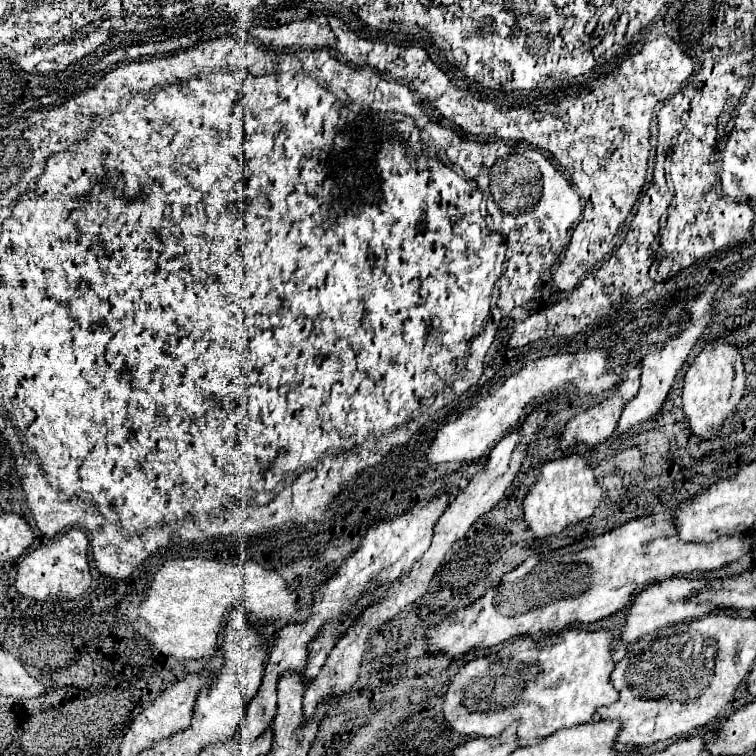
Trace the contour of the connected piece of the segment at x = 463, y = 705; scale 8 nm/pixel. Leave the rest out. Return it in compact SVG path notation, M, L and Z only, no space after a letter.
M565 628L539 640L519 636L491 648L485 656L479 648L469 654L469 660L449 684L443 704L445 720L459 734L493 738L517 722L517 734L525 744L541 742L559 728L587 724L597 708L611 706L619 698L611 684L611 672L615 670L613 642L615 636L607 628Z

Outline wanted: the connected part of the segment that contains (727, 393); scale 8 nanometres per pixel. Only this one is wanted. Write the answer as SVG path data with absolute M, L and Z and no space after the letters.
M725 342L705 346L703 352L695 358L691 368L687 370L683 386L683 410L689 418L691 432L701 440L717 438L721 424L733 416L733 408L743 398L743 388L745 370L739 350Z

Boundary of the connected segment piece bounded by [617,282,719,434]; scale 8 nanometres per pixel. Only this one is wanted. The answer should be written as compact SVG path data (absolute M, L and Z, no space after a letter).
M711 282L707 286L707 290L703 290L695 300L691 300L687 304L687 310L691 312L691 324L687 324L687 328L683 328L665 346L651 348L647 352L647 356L641 362L641 388L639 388L637 396L625 406L625 410L623 410L621 418L619 418L619 424L617 424L617 432L619 434L625 432L625 430L631 430L633 426L643 424L643 422L647 422L647 420L651 420L651 418L657 416L657 412L661 410L661 406L663 406L663 402L665 402L665 398L667 398L667 394L669 394L669 390L671 390L671 386L675 382L675 376L677 376L679 368L685 364L685 358L689 356L691 348L697 344L703 328L711 322L711 300L713 300L713 294L715 294L717 288L719 288L719 284Z

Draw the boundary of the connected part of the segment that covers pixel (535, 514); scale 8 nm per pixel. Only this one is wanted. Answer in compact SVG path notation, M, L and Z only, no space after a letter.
M573 454L545 464L541 478L525 496L523 516L525 524L537 538L547 538L547 536L557 536L569 524L577 524L585 518L591 518L599 502L601 502L601 488L595 480L593 470L585 464L581 456Z

